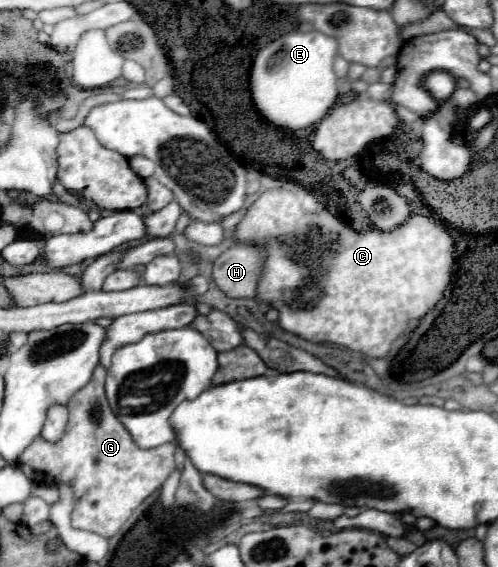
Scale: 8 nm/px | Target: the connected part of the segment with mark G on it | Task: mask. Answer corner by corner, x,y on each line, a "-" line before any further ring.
97,365
91,381
69,401
69,423
63,439
59,443
49,443
43,437
37,437
21,453
19,467
31,481
73,485
73,527
93,531
109,539
121,529
133,511
175,471
173,455
177,443
165,443
153,449
137,447
129,431
125,431
125,427
109,409
103,389
105,375
107,369

